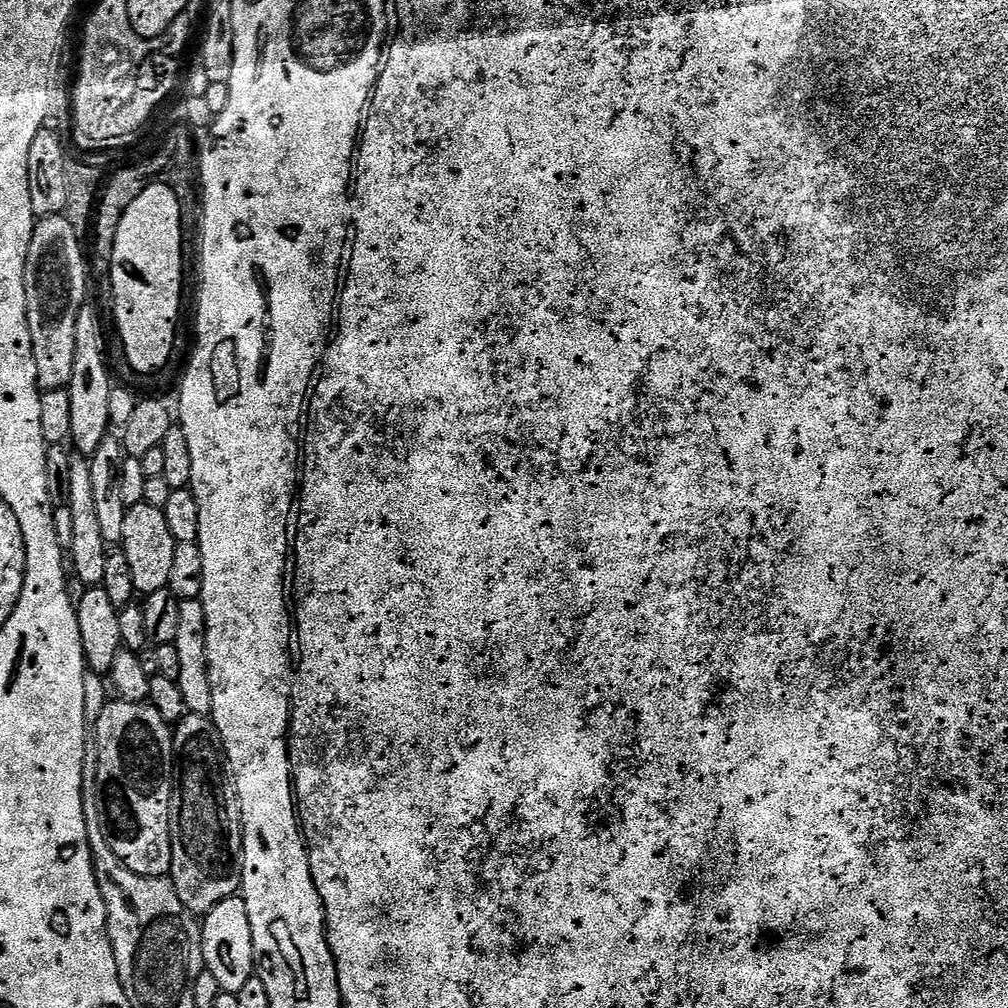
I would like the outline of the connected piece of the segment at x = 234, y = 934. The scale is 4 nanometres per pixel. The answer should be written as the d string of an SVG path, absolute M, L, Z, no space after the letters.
M237 894L218 902L218 906L214 906L214 910L210 910L203 917L202 927L205 969L210 974L214 974L214 978L218 978L220 989L238 994L242 986L250 982L250 978L258 968L250 914L246 910L243 895Z

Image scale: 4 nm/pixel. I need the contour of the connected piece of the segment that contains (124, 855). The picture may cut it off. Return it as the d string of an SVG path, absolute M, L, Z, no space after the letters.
M113 699L113 704L108 704L100 712L100 717L94 720L94 740L100 743L100 761L96 764L95 783L100 785L100 798L104 801L102 823L108 834L108 841L114 850L114 854L134 874L143 876L167 877L172 871L172 846L174 843L174 801L178 796L178 761L176 758L176 741L174 739L174 728L170 721L159 712L158 708L151 702L139 704L129 700Z

